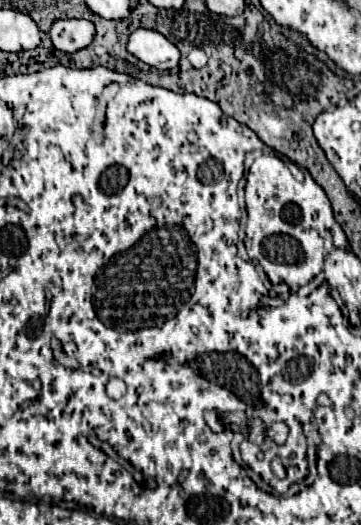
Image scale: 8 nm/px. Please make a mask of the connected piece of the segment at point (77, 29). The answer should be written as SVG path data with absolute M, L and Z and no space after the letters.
M56 20L50 30L50 38L54 42L54 48L60 52L76 52L94 40L94 24L90 20Z

